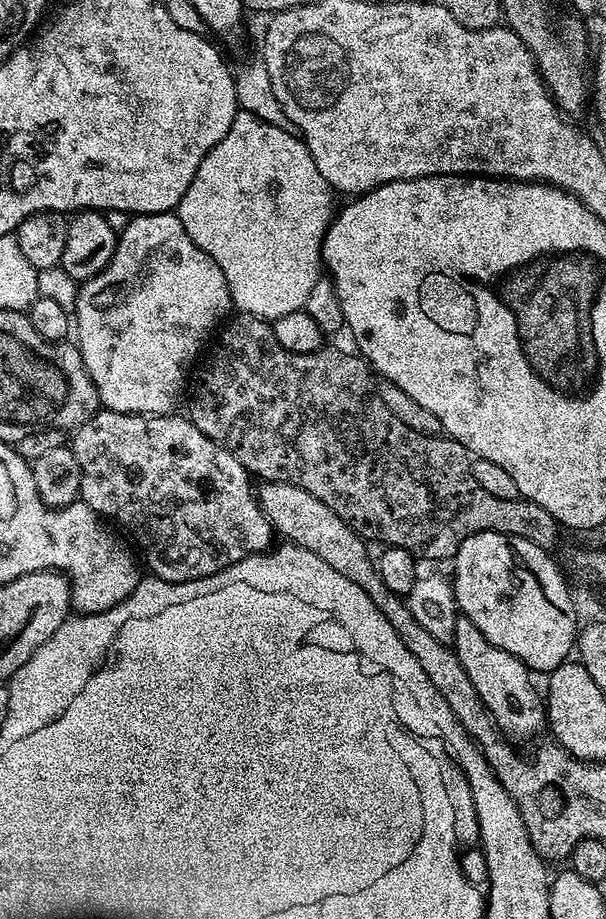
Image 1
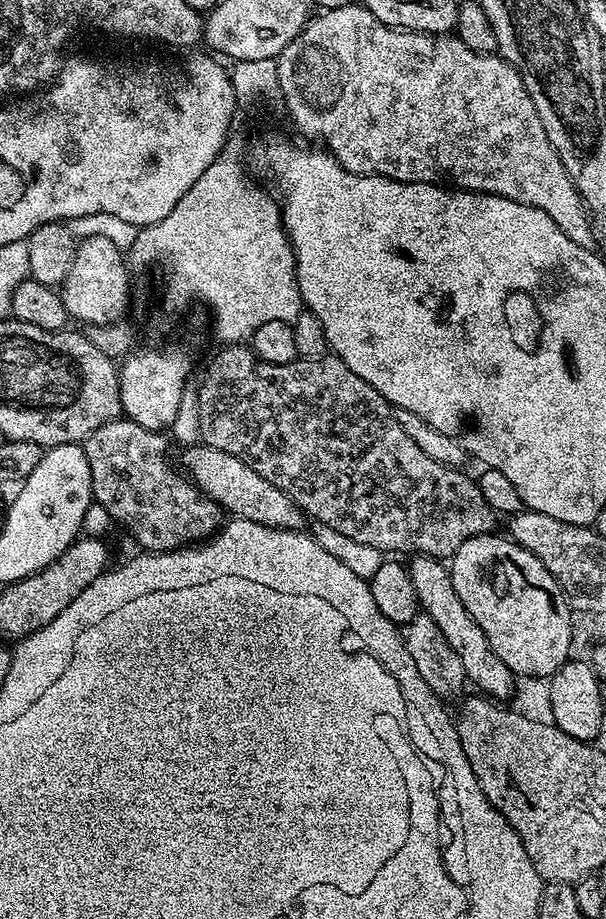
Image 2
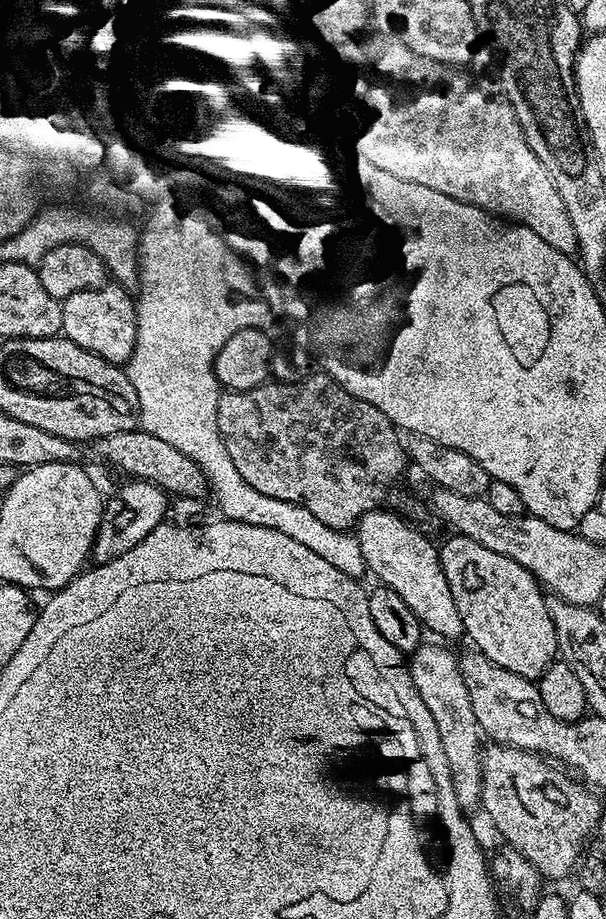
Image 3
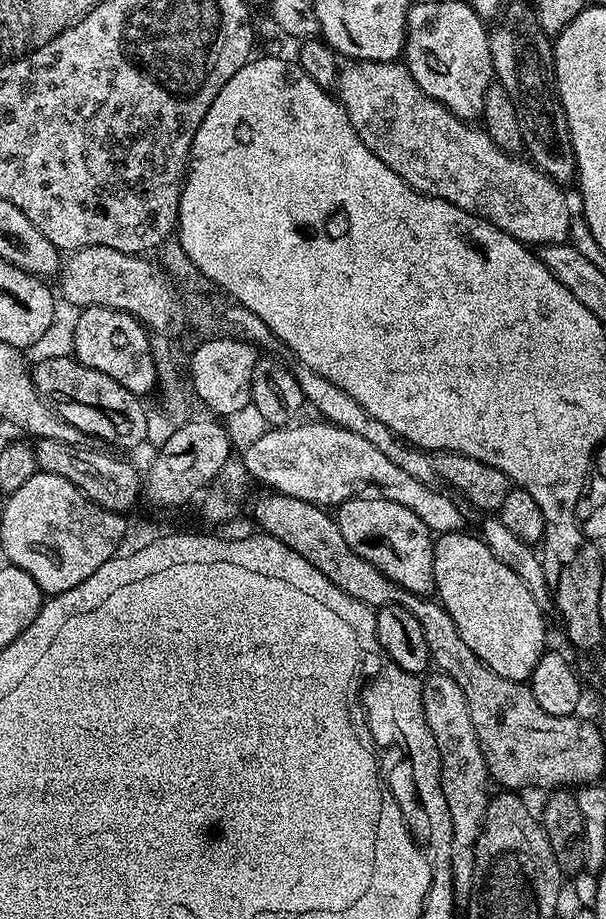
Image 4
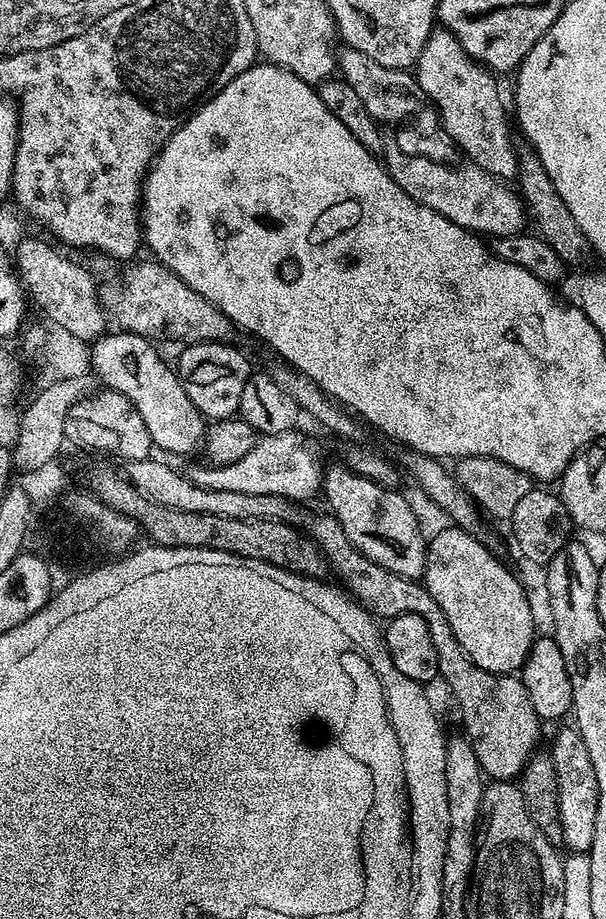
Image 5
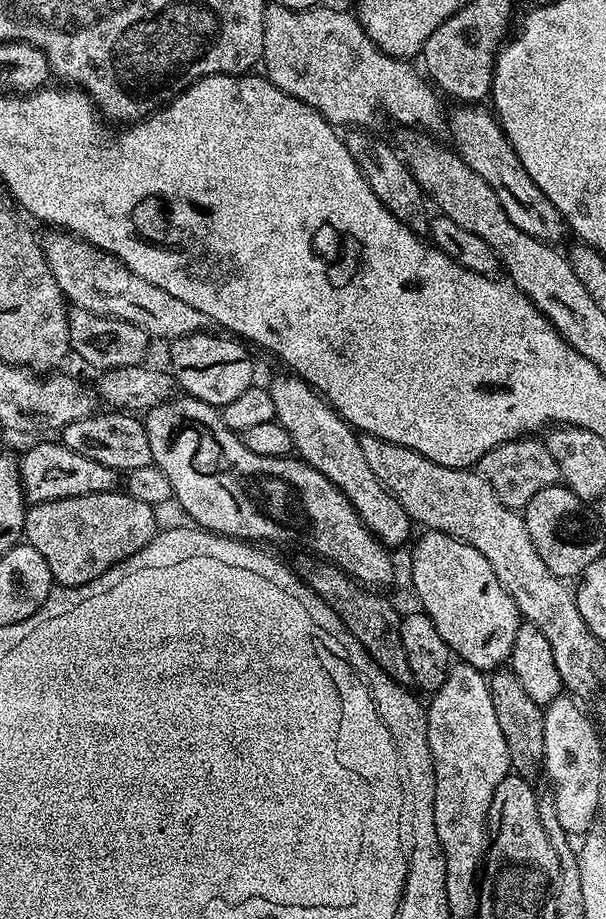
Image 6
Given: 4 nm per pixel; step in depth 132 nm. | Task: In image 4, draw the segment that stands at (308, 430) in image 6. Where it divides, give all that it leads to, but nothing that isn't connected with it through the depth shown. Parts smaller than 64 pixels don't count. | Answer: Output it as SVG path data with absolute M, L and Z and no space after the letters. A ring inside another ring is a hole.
M353 498L346 503L339 505L334 512L338 530L342 530L342 538L354 554L362 558L371 560L374 567L384 576L400 582L403 581L404 572L424 572L431 573L434 566L432 557L432 545L434 543L434 533L431 528L414 514L414 510L406 510L406 506L398 506L398 502L393 500L382 500L379 498Z

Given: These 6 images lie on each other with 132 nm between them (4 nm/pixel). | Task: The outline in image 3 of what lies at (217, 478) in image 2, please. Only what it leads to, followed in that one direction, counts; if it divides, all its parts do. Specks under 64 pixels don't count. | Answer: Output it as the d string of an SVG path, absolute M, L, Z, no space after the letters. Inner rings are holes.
M139 430L122 434L106 434L94 441L96 452L108 464L121 468L126 476L138 480L146 480L164 489L165 493L176 496L200 496L209 491L210 485L204 471L182 450L174 450L162 438L154 438L154 434L146 434Z

